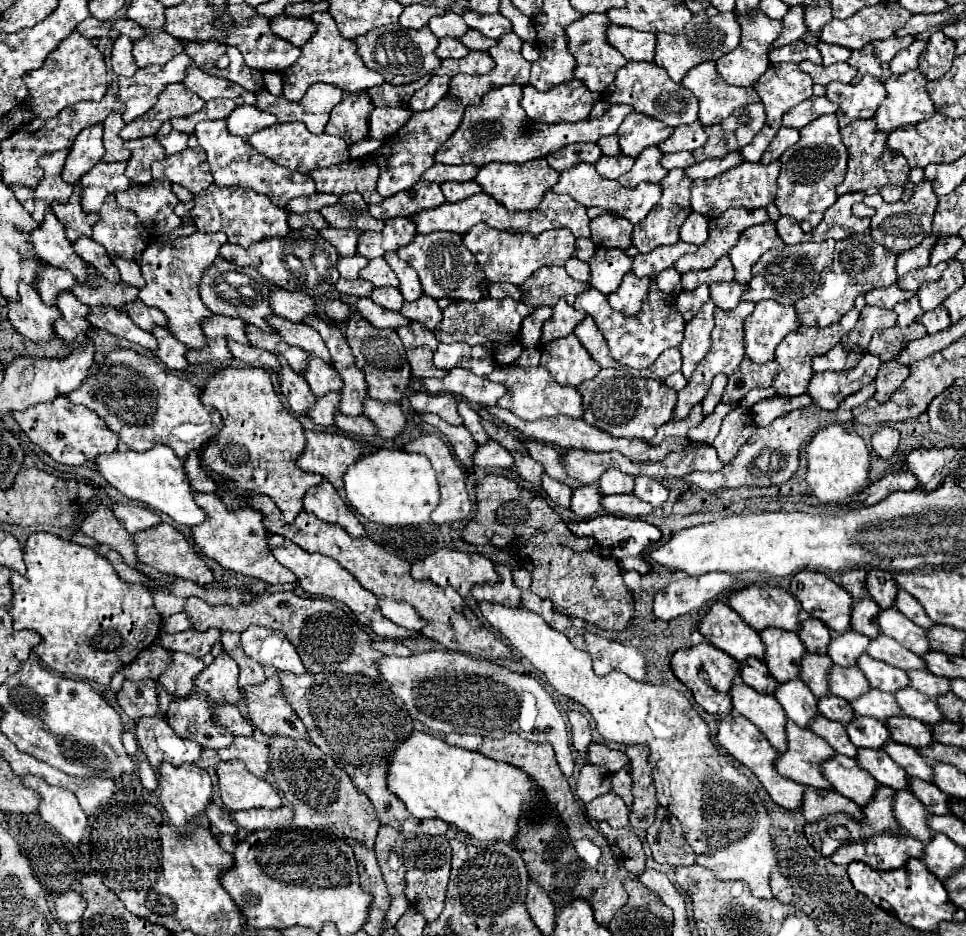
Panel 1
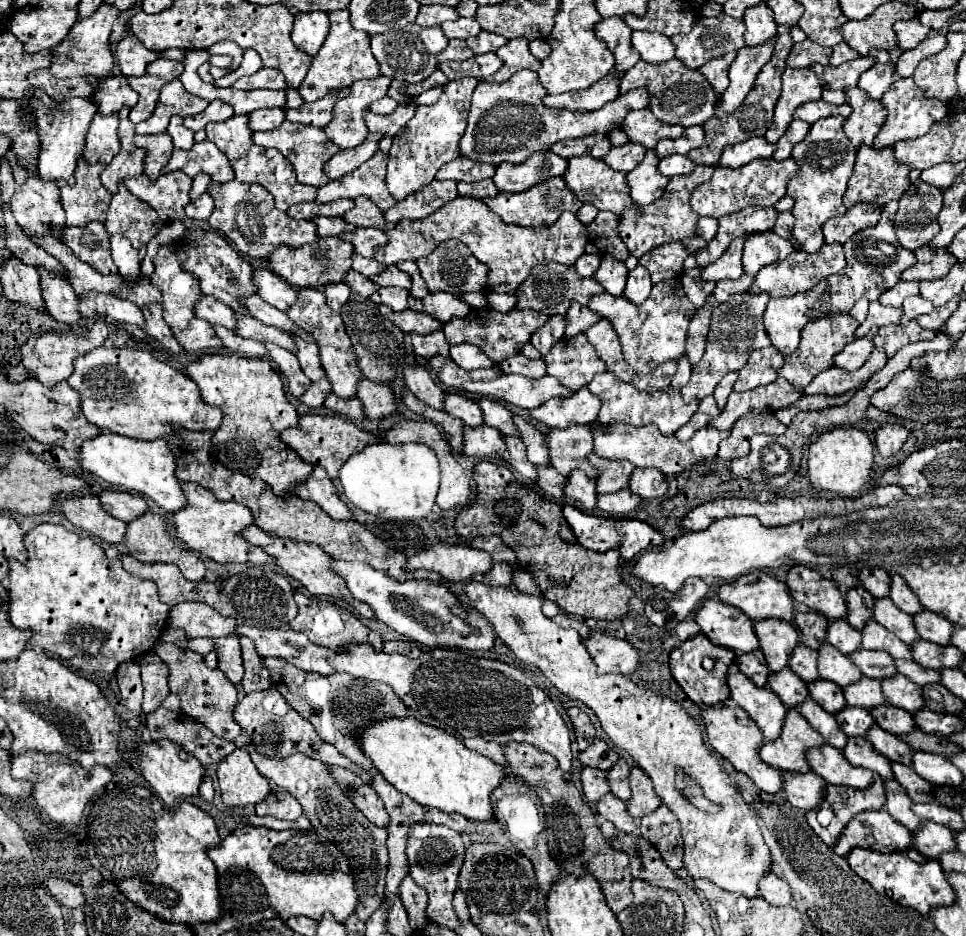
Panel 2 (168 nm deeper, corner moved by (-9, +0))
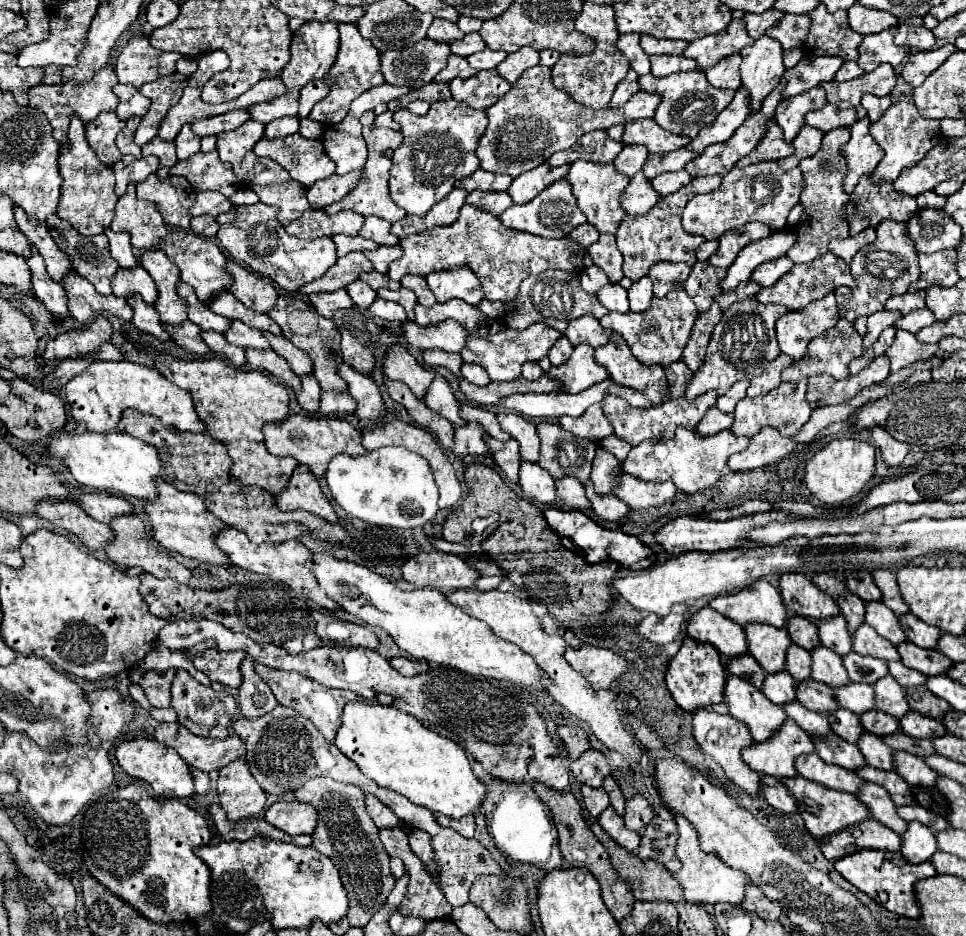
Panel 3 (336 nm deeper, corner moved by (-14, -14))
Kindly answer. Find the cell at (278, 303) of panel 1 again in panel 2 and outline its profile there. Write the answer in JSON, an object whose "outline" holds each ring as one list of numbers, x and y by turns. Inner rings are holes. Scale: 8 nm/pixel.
{"outline":[[255,268,253,278,259,284,259,296,265,302,269,302,271,306,275,306,277,310,287,312,289,306,293,306,297,302,297,290,293,286,289,286,277,274,273,274,271,270]]}

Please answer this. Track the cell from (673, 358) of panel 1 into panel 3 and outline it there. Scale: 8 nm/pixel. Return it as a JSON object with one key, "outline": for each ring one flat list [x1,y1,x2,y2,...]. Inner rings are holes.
{"outline":[[612,334,612,340,606,346,596,348,594,360,604,366,610,374,610,378,616,384,624,384,636,390,644,390,654,404,662,404,658,396,662,394,662,388,666,386,666,376,662,366,646,366,634,358,630,352,626,340,618,334]]}

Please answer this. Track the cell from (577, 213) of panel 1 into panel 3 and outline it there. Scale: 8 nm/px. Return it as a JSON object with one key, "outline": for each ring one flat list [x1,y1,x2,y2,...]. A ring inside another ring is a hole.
{"outline":[[566,178,552,182,544,192,540,192,534,200,522,204,522,206,510,206,506,212,500,214,500,220,508,226,508,228,516,228,522,232,530,232,536,236,544,236,544,238,566,238,570,234,570,230,574,230,576,226,584,224,586,218,582,216,570,182]]}

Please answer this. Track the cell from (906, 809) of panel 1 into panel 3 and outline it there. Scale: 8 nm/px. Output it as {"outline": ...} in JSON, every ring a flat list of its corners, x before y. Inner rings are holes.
{"outline":[[862,784,862,788,858,790,856,798,870,810,870,814,882,822,884,826,892,828,894,832,906,832,906,822,896,814,896,804,890,800,888,792,878,786,878,784]]}

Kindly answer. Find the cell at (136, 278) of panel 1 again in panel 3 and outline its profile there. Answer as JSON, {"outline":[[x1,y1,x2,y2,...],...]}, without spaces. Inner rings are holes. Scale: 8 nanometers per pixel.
{"outline":[[110,228,104,230,104,234,110,240,110,254,112,258,122,266,122,268,132,268,138,264,136,254,130,244,130,234,128,232,110,232]]}

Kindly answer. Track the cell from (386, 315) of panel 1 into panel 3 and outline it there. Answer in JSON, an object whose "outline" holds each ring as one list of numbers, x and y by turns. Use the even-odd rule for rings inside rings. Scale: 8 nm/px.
{"outline":[[446,320,442,324,432,326,418,326,416,322,406,322,404,336,410,346,420,350,438,348,444,352,460,352,466,346,470,334,464,326,456,324,454,320]]}

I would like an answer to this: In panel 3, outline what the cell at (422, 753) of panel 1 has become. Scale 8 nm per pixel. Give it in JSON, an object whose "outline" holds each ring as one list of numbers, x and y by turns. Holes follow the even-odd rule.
{"outline":[[348,702,334,744,378,786,400,792,410,802,450,818,472,814,484,800,486,786,472,774,468,756,454,740,424,728,414,716,378,702]]}

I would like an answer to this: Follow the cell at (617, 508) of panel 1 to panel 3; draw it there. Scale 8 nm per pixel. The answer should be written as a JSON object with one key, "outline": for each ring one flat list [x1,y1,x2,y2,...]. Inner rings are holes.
{"outline":[[590,480,584,484,584,488,586,488,588,500,592,502,592,510,602,520,606,520,606,522,620,522,628,514,630,508,626,504,622,504,622,500,618,500,614,494,604,494,604,496,596,494]]}

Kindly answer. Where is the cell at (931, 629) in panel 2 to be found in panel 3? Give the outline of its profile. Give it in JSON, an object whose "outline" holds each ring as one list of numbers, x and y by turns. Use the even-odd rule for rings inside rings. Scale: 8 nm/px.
{"outline":[[902,614,902,616,898,616,898,620,910,642,914,642,920,648,936,648,936,642,940,636,938,628,928,626,926,622,918,620,914,614]]}

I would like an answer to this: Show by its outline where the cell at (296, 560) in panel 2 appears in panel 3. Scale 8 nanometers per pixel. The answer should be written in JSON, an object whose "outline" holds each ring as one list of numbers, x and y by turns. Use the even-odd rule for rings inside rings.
{"outline":[[222,528,216,538,214,538,216,546,228,556,230,564,232,566,238,566,238,568,244,568,244,570,250,570,250,572,256,572,256,574,264,574,272,580,280,580,284,582,286,586,290,586,292,590,296,592,310,592,306,594,312,602,320,604,322,608,326,610,336,610,338,606,326,596,326,592,322,592,322,588,318,588,318,582,314,580,314,570,310,568,310,550,300,544,298,540,286,540,286,542,280,542,280,544,254,544,248,540,248,536,244,532,238,532,236,528]]}

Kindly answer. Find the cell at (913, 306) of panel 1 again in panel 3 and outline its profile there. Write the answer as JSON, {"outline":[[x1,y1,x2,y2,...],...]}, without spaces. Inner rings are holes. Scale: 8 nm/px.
{"outline":[[922,308,922,310,914,310,914,312,904,314,902,318,898,318,898,320,894,322,894,326,900,328,900,330,906,330,906,332,916,334,916,332,922,330,922,328,932,326,934,322,936,322,936,316,934,316,928,308]]}

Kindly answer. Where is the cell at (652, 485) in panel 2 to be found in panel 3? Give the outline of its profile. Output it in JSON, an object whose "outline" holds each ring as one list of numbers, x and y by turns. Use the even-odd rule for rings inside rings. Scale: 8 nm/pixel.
{"outline":[[620,464,620,482,614,488,614,496,626,502,630,508,652,508,668,502,676,494,676,486,672,482,644,482,626,472,622,472]]}

